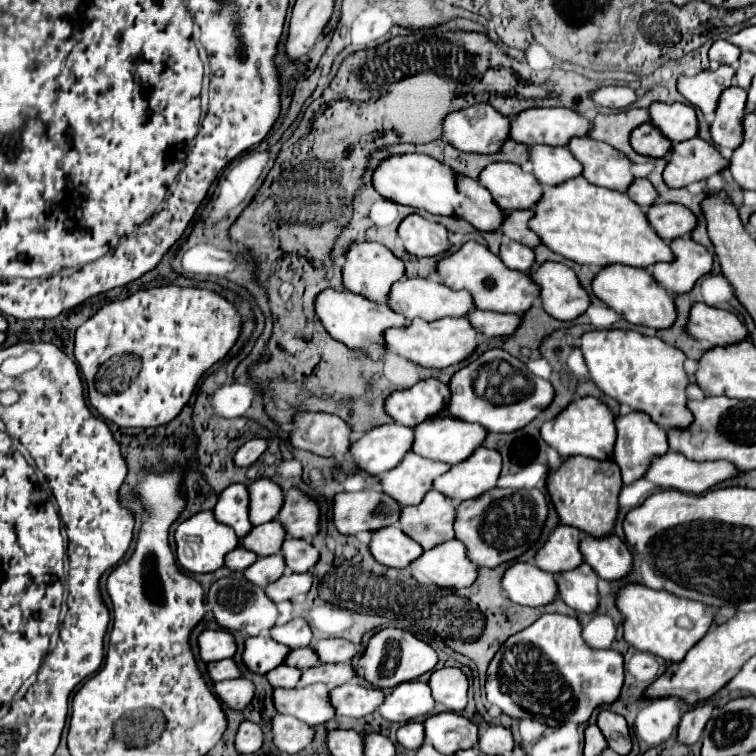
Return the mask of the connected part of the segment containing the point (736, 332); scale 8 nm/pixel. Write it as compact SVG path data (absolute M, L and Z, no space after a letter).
M694 304L690 312L688 332L708 346L730 346L750 338L746 326L732 314L708 304Z

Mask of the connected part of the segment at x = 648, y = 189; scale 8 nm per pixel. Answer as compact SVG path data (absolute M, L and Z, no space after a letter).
M636 178L632 182L632 188L628 188L628 196L638 204L638 206L646 206L650 208L656 198L658 198L658 192L656 188L646 180L646 178Z

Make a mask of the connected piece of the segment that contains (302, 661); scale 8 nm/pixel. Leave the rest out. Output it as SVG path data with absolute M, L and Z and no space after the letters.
M310 646L292 650L292 652L288 654L288 660L286 660L288 666L296 666L296 668L302 668L302 670L306 670L306 668L314 668L318 662L320 662L320 658L318 658L316 650L310 648Z

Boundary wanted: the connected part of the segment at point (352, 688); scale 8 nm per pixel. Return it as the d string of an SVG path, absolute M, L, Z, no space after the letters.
M358 682L332 688L332 704L336 704L336 714L362 718L380 708L384 702L384 690L364 686Z

